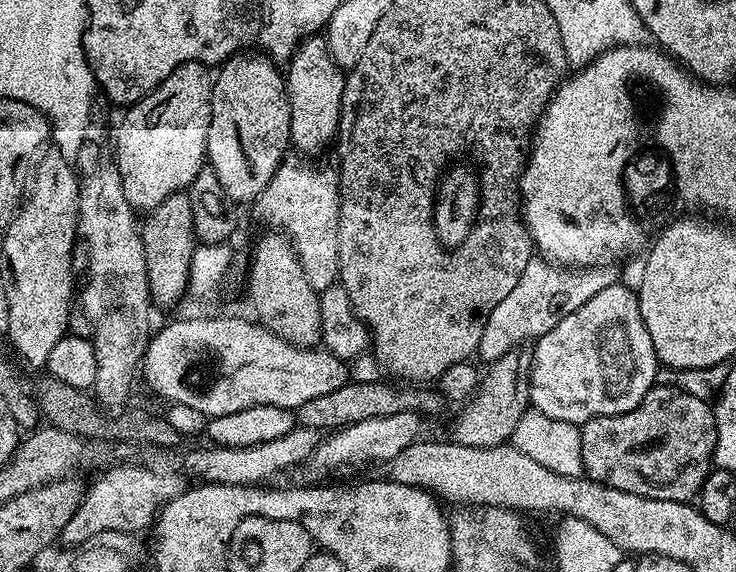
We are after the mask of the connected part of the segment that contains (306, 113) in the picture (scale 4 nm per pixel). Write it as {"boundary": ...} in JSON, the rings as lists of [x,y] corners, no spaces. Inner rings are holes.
{"boundary":[[[313,34],[304,37],[291,60],[286,64],[286,87],[290,114],[290,144],[297,153],[308,158],[319,157],[324,147],[335,141],[340,130],[340,107],[345,73],[328,52],[325,37]]]}

